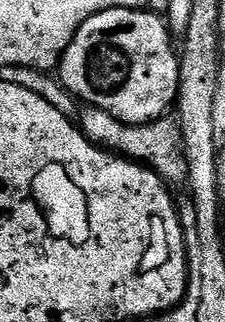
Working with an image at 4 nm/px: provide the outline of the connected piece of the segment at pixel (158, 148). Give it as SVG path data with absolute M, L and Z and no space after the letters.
M87 106L79 112L78 123L82 132L94 144L132 161L151 165L154 172L171 186L184 187L189 184L190 163L186 155L186 143L181 126L175 118L165 117L148 124L132 125L108 115L103 109Z

